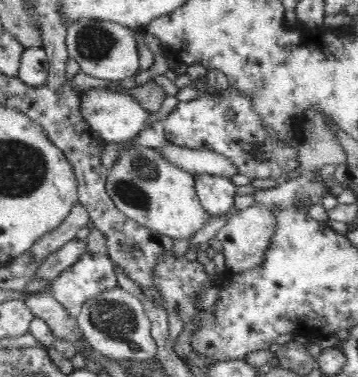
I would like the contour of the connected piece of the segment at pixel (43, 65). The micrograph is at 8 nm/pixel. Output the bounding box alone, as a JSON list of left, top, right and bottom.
[17,47,50,87]

